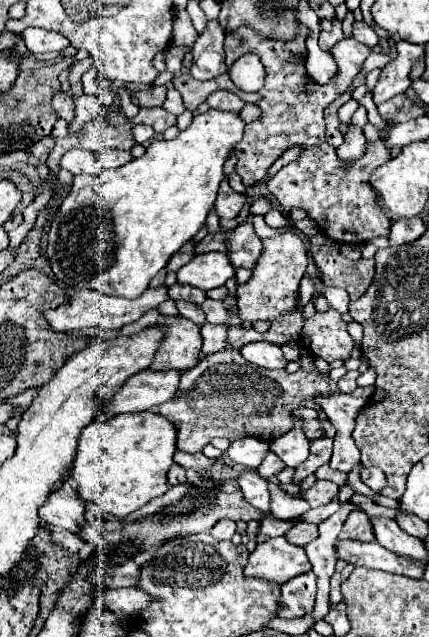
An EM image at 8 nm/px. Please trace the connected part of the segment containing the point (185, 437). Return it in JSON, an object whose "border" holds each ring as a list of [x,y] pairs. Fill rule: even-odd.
{"border":[[[224,349],[202,357],[196,367],[184,371],[180,377],[176,397],[172,397],[172,401],[166,401],[164,405],[158,405],[156,413],[160,413],[162,417],[166,417],[170,423],[176,425],[178,431],[176,447],[180,451],[196,453],[202,451],[202,447],[210,443],[214,437],[228,437],[230,441],[244,437],[260,437],[264,441],[272,441],[280,437],[280,433],[286,433],[292,427],[294,423],[292,411],[298,409],[302,401],[312,401],[316,393],[330,393],[328,379],[318,373],[304,369],[292,375],[288,375],[286,371],[268,371],[264,367],[246,361],[238,349]]]}

